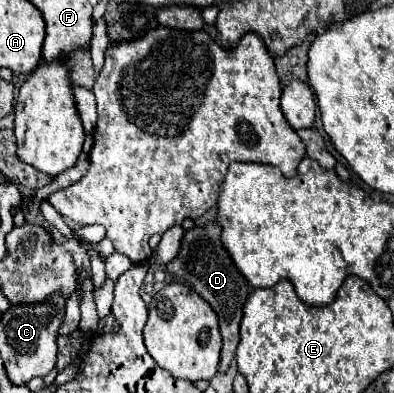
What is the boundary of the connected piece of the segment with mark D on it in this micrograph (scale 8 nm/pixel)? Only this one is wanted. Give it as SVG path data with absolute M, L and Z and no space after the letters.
M210 221L202 227L188 229L182 237L182 245L178 255L166 265L168 273L172 273L180 281L188 281L192 289L202 295L212 309L218 313L220 319L220 333L224 339L222 347L222 361L220 361L220 373L224 373L230 367L230 361L236 355L236 347L240 343L240 319L242 319L242 307L248 299L250 285L240 275L238 267L232 263L232 257L228 255L226 247L220 239L220 225L216 221Z

